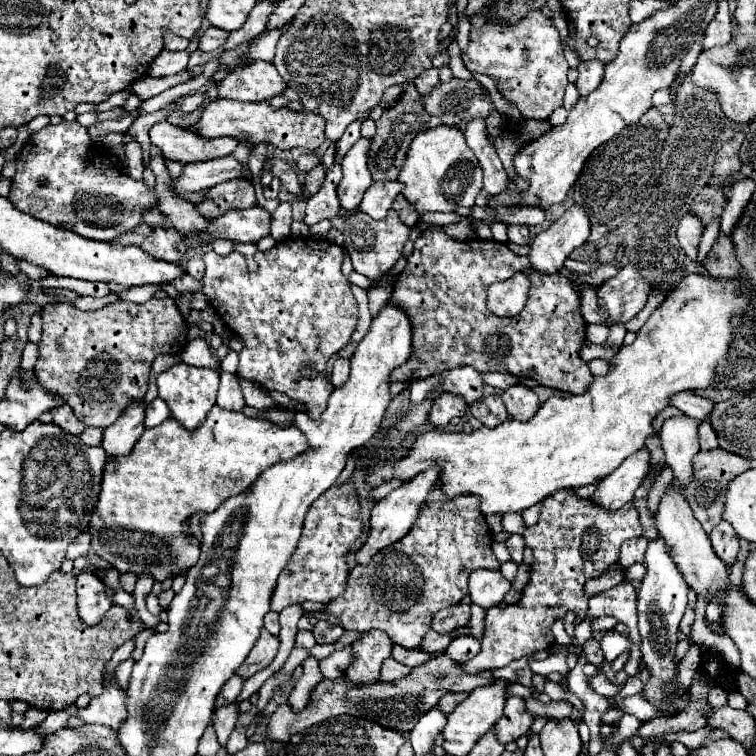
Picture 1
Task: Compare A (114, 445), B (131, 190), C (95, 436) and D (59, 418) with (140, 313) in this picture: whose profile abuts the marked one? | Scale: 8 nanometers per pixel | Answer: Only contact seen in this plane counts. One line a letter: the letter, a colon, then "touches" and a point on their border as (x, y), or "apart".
A: touches (123, 410)
B: apart
C: touches (95, 426)
D: touches (75, 415)

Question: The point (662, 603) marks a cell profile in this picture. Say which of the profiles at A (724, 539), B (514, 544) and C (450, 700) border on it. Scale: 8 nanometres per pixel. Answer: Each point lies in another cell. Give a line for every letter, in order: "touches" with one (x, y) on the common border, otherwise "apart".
A: apart
B: apart
C: apart

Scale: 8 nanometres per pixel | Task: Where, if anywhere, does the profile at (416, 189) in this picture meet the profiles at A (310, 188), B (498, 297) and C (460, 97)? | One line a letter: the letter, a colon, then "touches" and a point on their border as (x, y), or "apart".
A: apart
B: apart
C: touches (449, 125)

